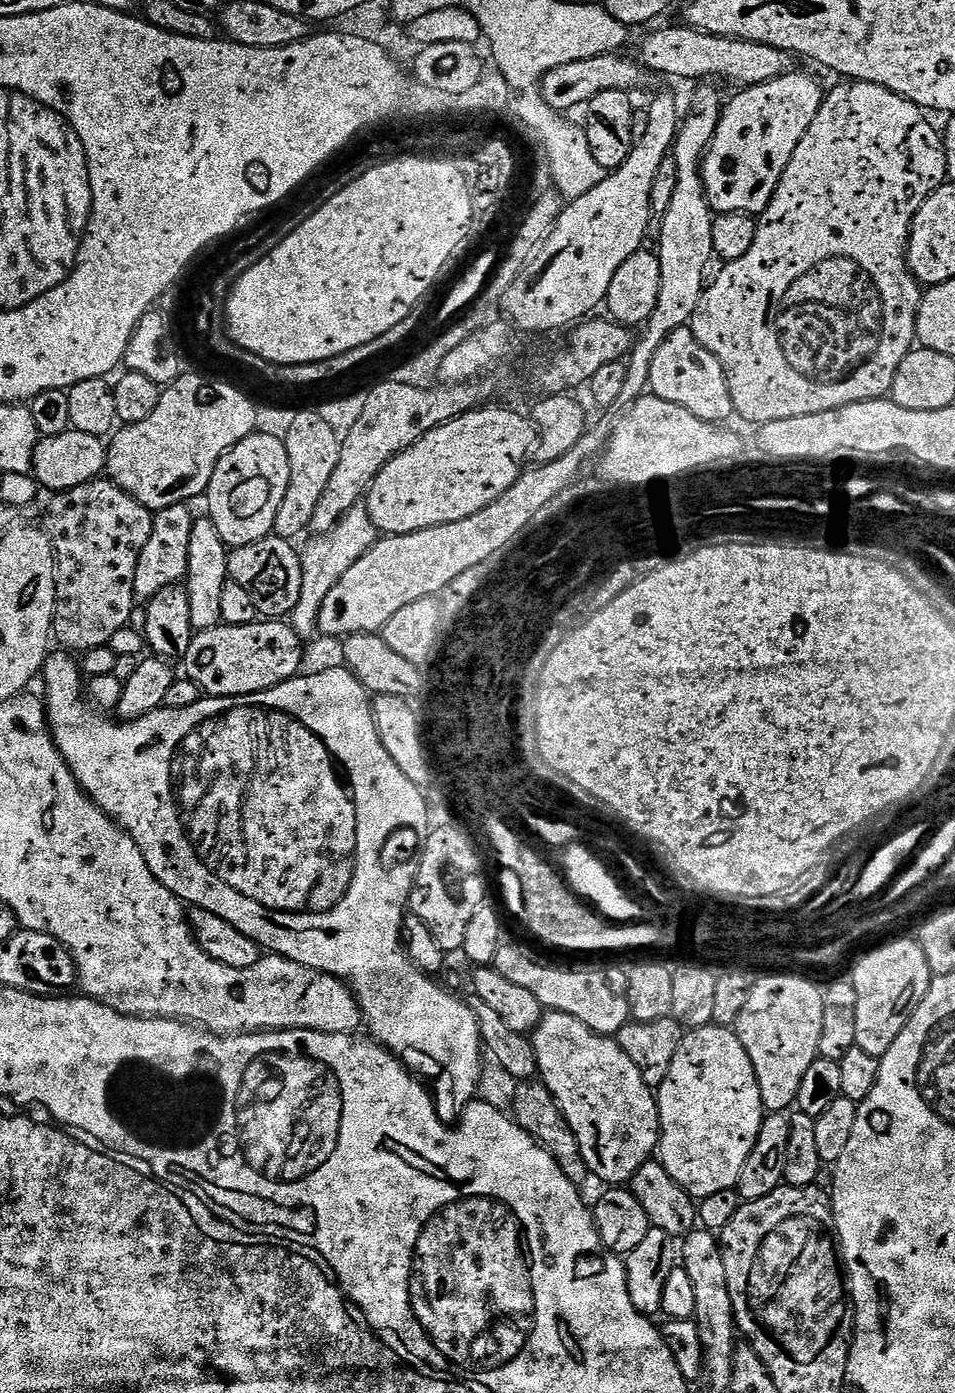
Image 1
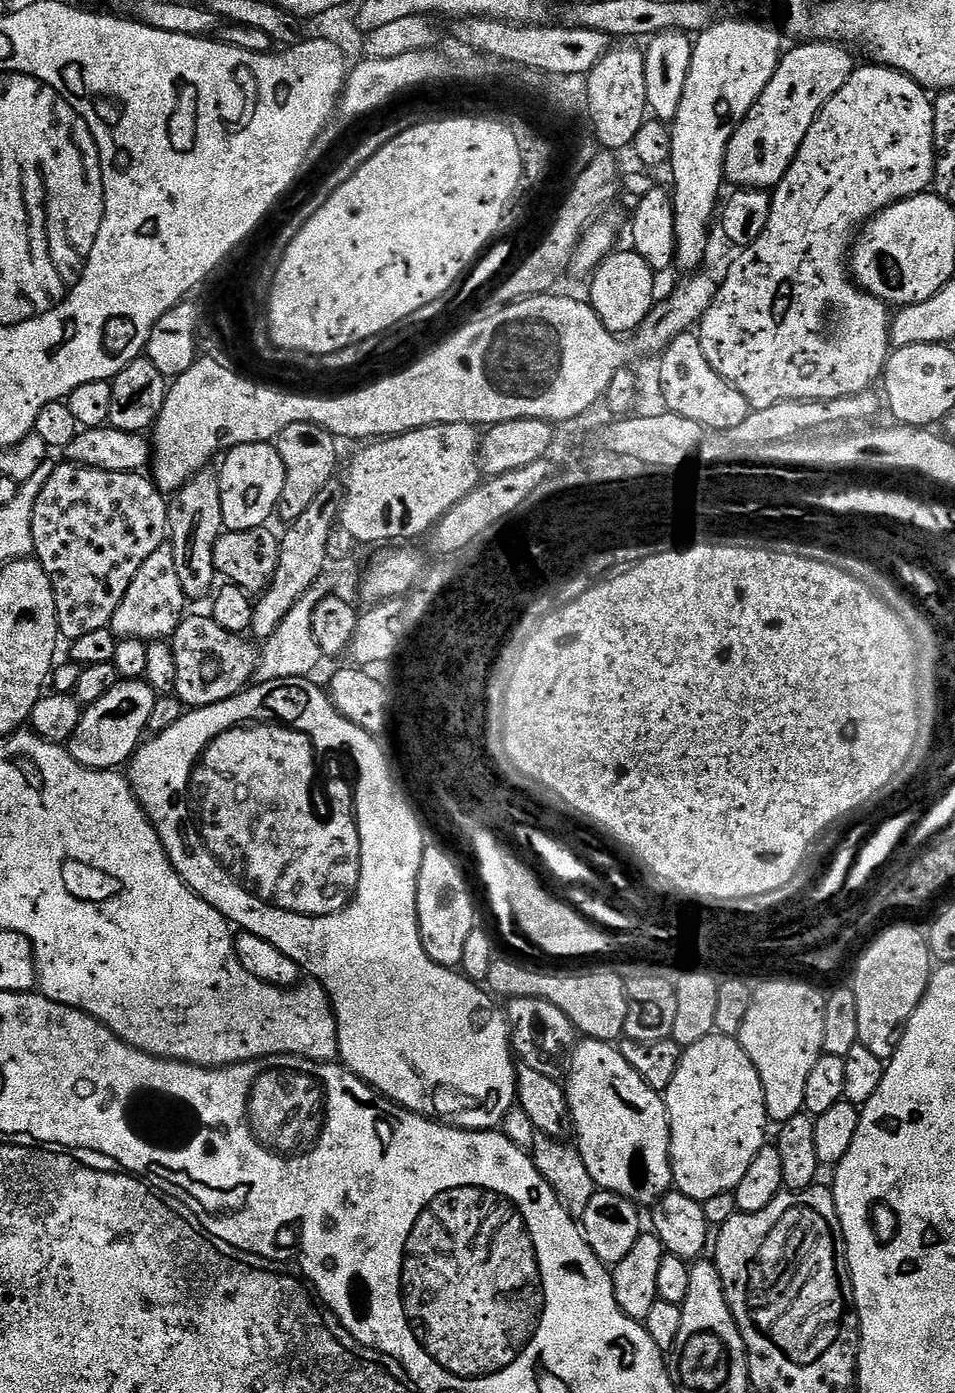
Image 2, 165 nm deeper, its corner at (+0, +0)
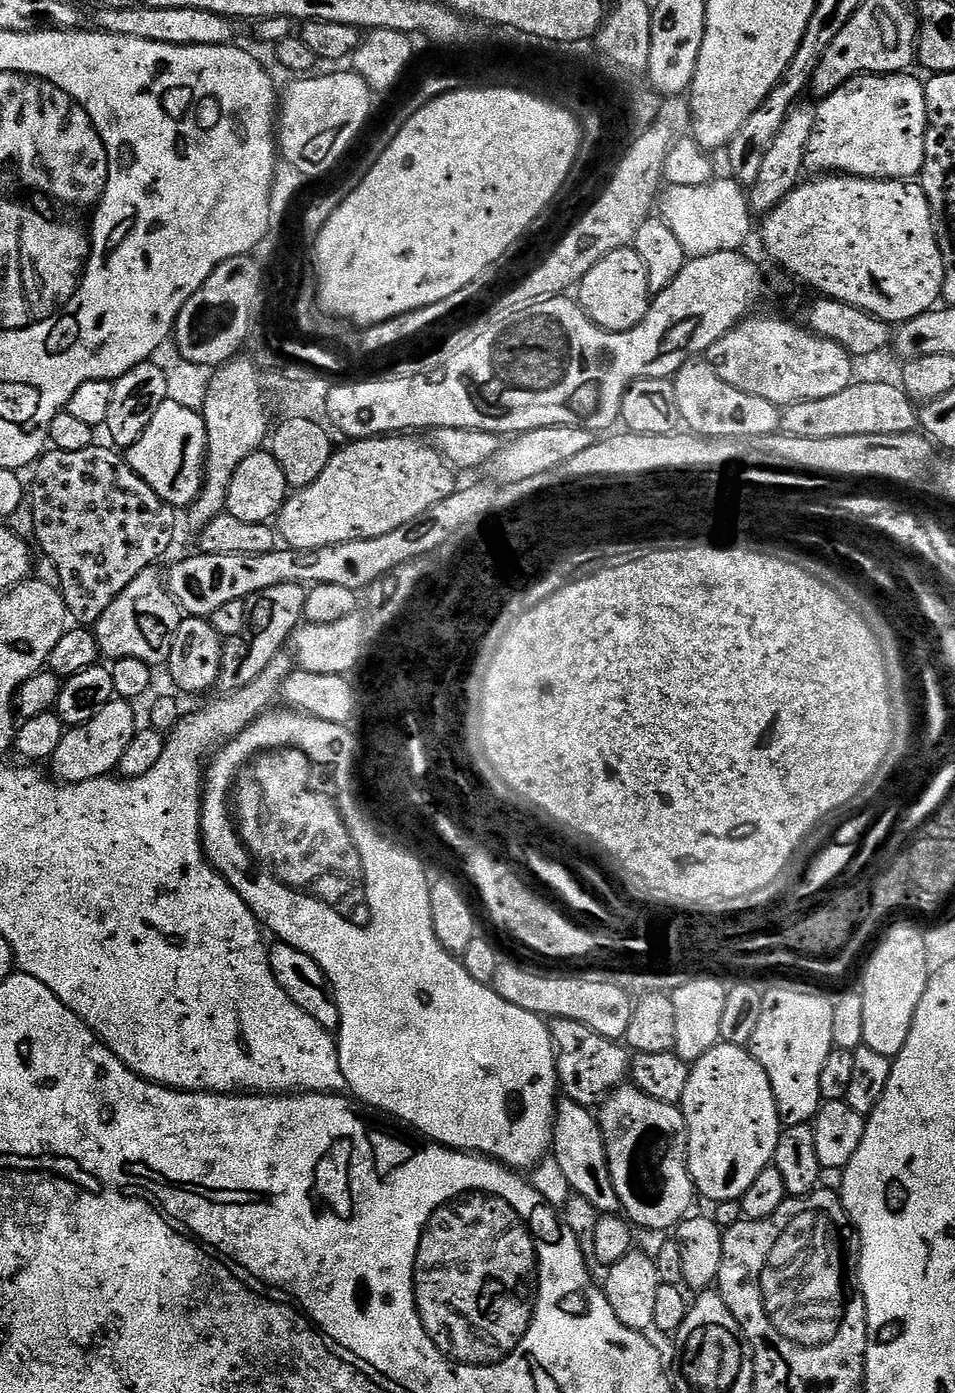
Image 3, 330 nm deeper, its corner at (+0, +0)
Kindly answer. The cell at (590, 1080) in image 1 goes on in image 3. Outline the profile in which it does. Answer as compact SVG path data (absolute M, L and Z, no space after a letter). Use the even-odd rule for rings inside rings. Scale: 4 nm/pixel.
M620 1086L609 1092L599 1105L598 1119L606 1142L610 1178L627 1219L637 1229L649 1228L652 1232L675 1229L693 1211L692 1199L697 1199L698 1196L696 1185L692 1183L692 1176L688 1173L688 1128L684 1125L683 1112L677 1105L650 1098L635 1086Z

